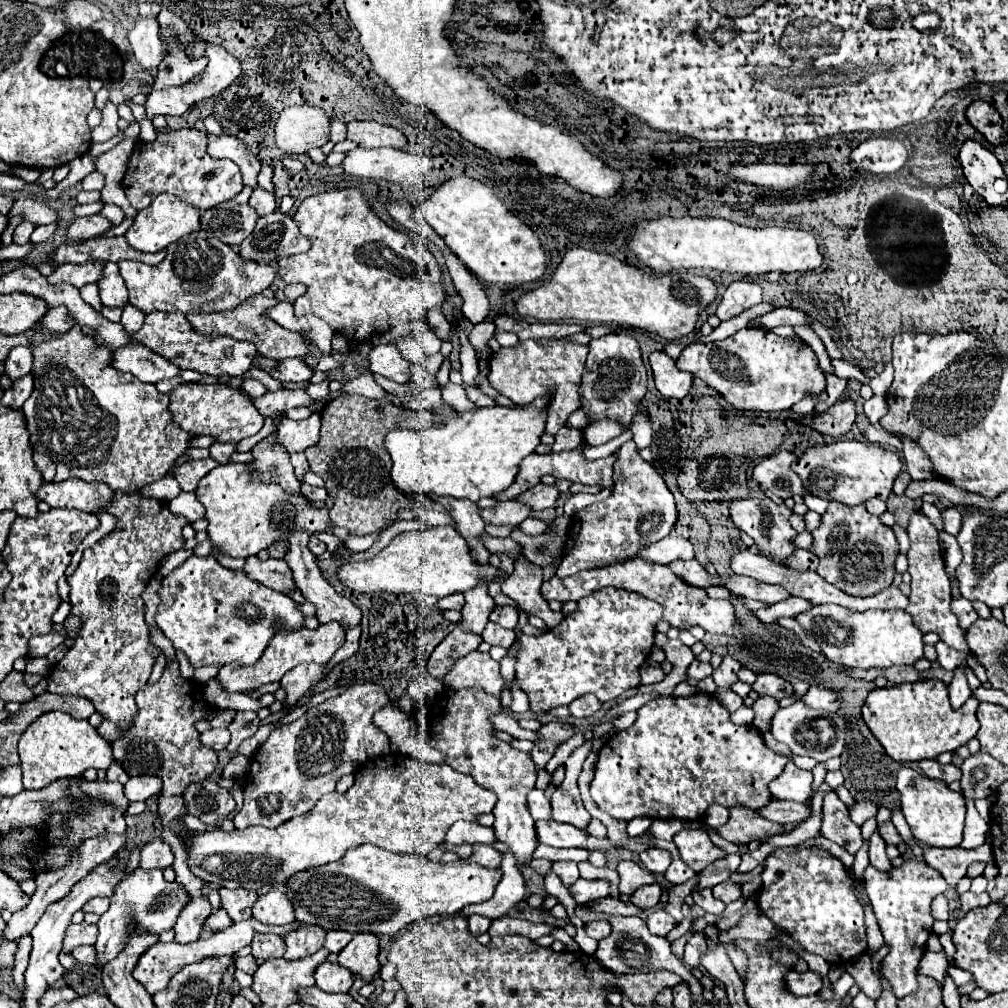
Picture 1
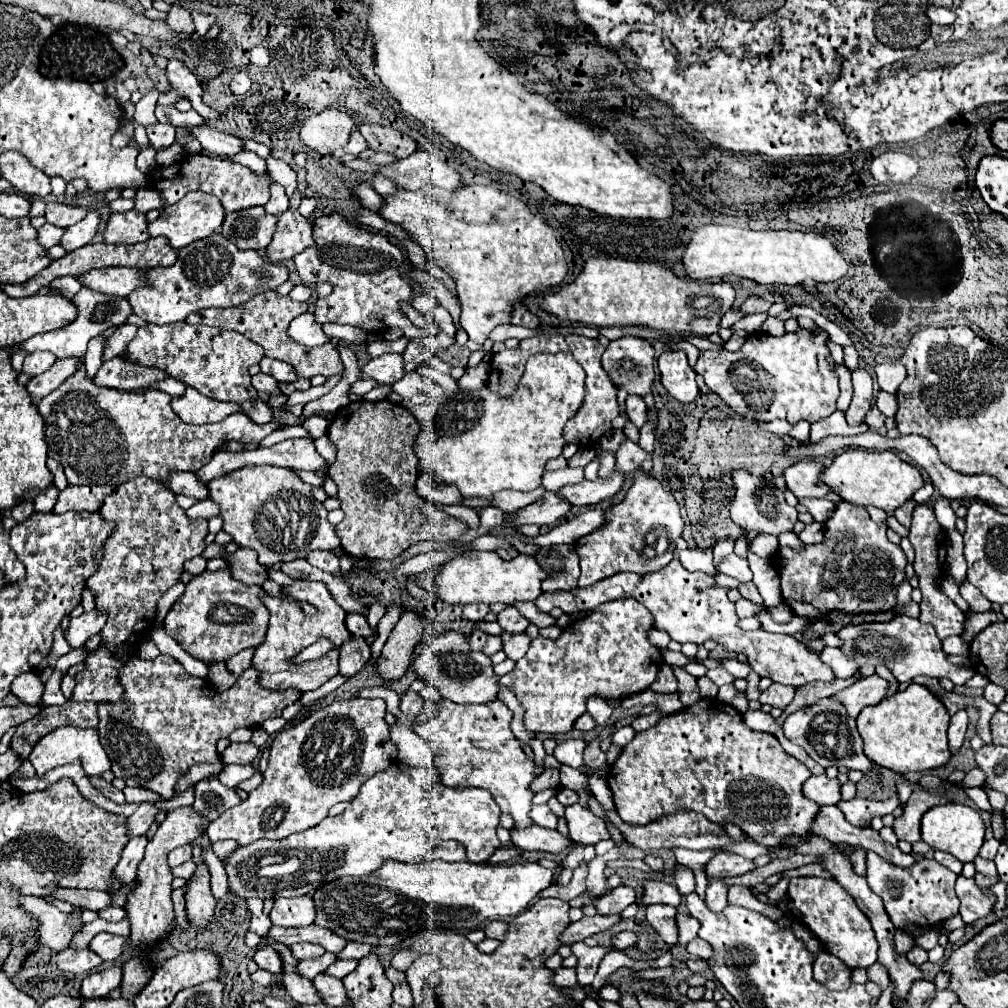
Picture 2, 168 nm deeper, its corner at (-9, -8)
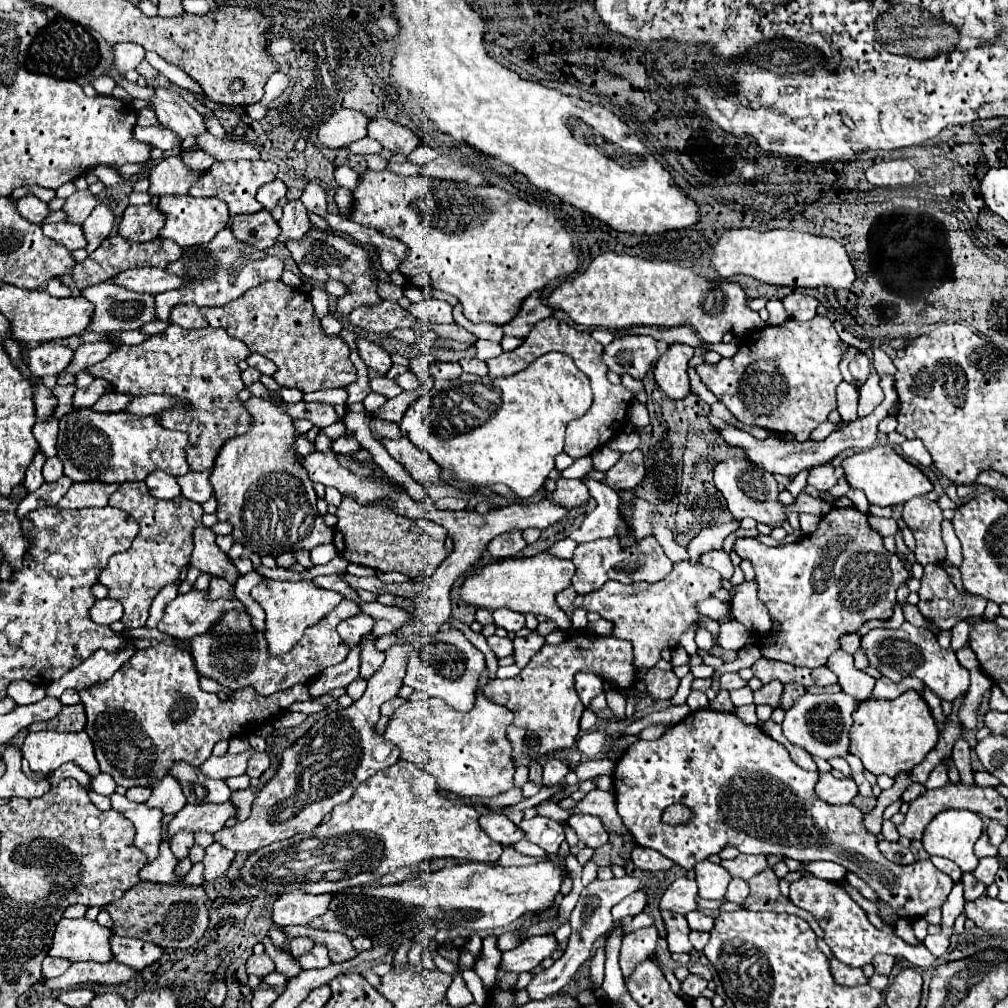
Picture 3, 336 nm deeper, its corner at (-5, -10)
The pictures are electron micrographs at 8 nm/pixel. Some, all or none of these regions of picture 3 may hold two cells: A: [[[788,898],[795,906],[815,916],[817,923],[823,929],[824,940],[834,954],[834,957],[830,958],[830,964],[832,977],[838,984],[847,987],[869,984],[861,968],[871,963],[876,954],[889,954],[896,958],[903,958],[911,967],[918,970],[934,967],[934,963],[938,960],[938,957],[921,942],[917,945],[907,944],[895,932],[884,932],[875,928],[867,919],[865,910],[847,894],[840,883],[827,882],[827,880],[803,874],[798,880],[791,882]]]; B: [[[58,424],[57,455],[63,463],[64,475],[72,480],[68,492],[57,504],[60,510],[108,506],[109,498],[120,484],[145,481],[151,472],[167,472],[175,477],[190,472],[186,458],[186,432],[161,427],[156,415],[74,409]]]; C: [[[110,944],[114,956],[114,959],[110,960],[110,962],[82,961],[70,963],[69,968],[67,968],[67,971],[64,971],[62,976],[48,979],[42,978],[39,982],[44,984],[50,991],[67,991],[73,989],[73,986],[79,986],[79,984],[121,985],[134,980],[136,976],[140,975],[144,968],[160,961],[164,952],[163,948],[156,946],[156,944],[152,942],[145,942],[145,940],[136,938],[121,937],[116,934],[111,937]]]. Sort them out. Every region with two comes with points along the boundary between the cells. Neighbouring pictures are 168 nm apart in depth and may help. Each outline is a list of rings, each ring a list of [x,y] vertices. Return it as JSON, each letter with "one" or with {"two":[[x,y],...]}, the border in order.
{"A":{"two":[[833,957],[836,957],[845,964],[860,968]]},"B":{"two":[[72,483],[93,480],[119,484]]},"C":{"two":[[113,959],[124,965],[135,967],[140,972]]}}

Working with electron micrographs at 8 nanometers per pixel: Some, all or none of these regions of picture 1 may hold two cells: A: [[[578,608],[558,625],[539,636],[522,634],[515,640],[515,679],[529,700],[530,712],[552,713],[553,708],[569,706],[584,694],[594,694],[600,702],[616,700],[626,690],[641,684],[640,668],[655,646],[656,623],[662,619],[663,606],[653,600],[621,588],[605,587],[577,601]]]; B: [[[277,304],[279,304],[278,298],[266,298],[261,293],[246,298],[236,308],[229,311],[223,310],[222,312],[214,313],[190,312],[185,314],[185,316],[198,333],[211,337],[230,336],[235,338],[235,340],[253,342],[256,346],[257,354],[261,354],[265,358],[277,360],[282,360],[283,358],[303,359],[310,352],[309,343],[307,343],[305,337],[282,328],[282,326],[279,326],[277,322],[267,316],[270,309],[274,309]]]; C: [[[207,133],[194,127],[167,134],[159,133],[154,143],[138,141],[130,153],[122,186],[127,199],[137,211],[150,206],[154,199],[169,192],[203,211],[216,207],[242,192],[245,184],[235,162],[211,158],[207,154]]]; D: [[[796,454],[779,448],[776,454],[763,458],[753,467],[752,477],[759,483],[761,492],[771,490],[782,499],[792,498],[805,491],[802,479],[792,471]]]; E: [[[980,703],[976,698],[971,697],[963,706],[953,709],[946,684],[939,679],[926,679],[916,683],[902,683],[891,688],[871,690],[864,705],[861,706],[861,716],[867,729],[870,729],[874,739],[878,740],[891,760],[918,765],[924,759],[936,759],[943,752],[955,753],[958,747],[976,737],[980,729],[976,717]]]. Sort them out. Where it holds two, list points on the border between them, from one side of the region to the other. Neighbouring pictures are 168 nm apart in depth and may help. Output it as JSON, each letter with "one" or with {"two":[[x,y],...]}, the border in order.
{"A":"one","B":"one","C":"one","D":"one","E":"one"}

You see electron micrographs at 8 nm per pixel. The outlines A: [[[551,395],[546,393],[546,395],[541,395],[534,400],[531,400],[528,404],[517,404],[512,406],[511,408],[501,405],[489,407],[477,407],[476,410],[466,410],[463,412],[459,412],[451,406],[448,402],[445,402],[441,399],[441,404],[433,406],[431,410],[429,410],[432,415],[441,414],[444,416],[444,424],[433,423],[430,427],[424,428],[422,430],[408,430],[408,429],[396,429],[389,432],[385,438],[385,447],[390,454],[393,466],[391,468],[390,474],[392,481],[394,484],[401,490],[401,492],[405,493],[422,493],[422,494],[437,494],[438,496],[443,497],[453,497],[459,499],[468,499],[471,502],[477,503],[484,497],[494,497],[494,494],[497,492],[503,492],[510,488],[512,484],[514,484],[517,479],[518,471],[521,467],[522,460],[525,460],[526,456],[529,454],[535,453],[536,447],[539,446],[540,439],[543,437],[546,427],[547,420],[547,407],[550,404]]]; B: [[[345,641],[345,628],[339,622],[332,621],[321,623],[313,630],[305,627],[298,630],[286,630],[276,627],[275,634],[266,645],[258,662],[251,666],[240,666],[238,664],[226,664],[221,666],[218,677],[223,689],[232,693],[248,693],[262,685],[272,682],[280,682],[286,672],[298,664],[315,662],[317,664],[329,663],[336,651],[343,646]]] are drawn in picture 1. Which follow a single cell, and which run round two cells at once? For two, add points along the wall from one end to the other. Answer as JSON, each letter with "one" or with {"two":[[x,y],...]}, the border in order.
{"A":"one","B":"one"}

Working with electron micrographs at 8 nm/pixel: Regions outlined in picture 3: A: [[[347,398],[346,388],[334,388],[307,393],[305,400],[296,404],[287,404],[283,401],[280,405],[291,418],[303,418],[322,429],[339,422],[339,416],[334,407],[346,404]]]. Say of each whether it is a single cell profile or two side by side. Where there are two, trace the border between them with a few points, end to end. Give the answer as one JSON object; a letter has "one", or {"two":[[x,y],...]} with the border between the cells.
{"A":{"two":[[305,400],[321,401],[329,403],[333,407]]}}

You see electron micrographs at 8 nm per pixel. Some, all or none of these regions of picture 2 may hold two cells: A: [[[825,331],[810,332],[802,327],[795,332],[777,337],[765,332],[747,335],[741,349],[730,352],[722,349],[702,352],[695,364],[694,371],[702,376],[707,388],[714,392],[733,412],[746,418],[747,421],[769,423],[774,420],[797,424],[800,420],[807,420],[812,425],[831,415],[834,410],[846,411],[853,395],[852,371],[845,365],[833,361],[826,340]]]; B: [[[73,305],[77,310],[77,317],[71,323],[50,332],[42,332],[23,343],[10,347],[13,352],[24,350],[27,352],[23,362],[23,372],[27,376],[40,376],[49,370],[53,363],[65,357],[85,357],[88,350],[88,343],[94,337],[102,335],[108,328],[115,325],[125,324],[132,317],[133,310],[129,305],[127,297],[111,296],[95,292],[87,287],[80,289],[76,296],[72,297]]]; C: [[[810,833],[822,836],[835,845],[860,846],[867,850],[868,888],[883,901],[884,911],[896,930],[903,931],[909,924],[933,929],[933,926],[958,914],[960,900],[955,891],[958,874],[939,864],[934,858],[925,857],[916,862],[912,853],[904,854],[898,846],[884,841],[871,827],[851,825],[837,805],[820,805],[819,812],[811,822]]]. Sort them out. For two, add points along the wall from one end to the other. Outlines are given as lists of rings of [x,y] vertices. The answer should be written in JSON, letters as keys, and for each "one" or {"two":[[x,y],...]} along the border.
{"A":{"two":[[836,364],[833,367],[839,389],[835,402],[836,408]]},"B":{"two":[[27,354],[35,350],[46,350],[50,351],[57,359]]},"C":{"two":[[867,851],[874,851],[885,860],[900,867],[908,867],[915,862]]}}

